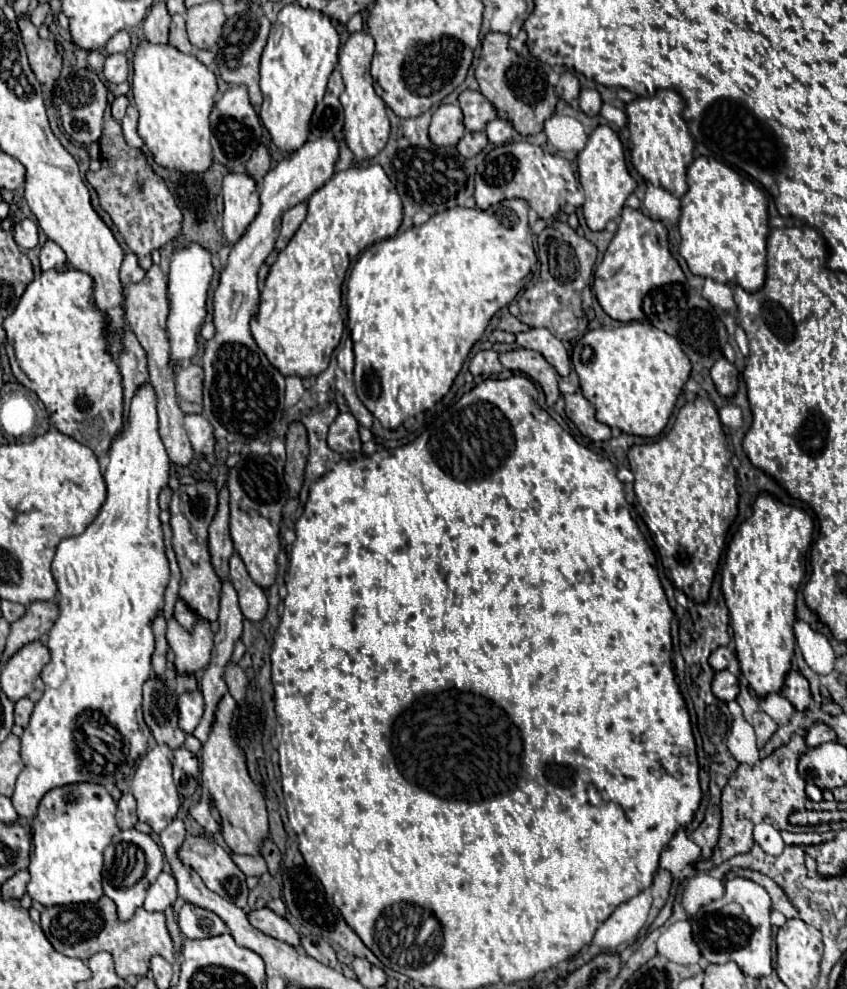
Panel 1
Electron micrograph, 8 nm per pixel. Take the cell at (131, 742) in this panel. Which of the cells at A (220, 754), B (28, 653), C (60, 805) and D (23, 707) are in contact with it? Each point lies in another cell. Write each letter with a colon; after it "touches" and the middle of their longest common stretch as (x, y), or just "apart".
A: apart
B: touches (48, 660)
C: touches (63, 785)
D: touches (30, 716)

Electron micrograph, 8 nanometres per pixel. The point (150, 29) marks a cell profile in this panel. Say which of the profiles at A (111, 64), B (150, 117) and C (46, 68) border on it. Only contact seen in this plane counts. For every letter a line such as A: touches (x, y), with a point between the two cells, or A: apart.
A: apart
B: touches (154, 43)
C: apart

